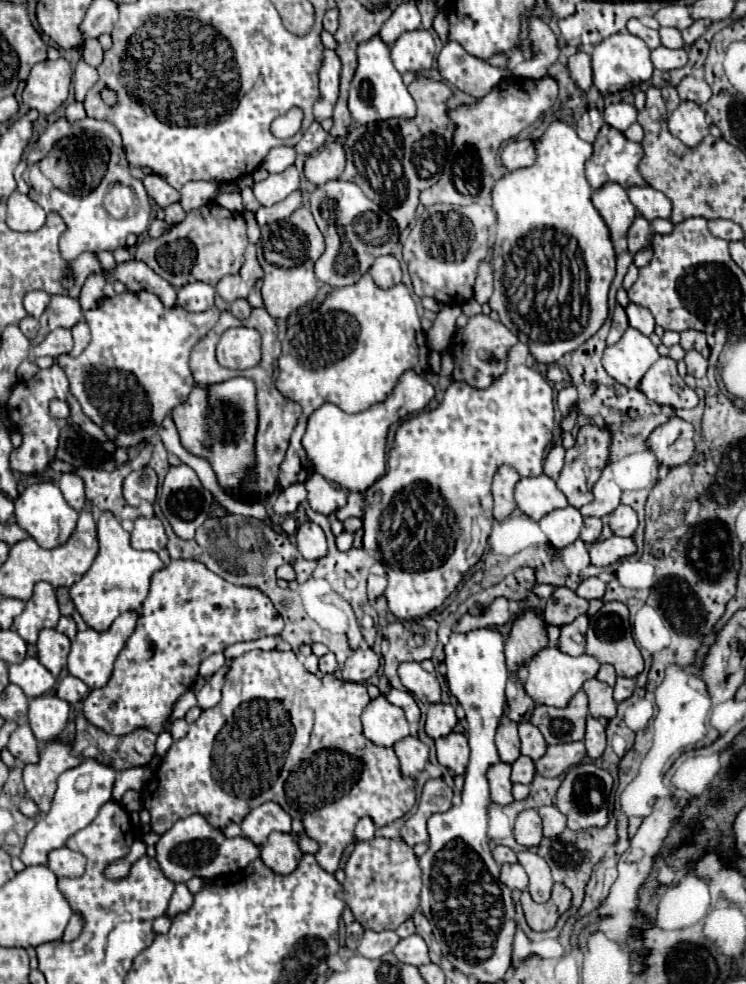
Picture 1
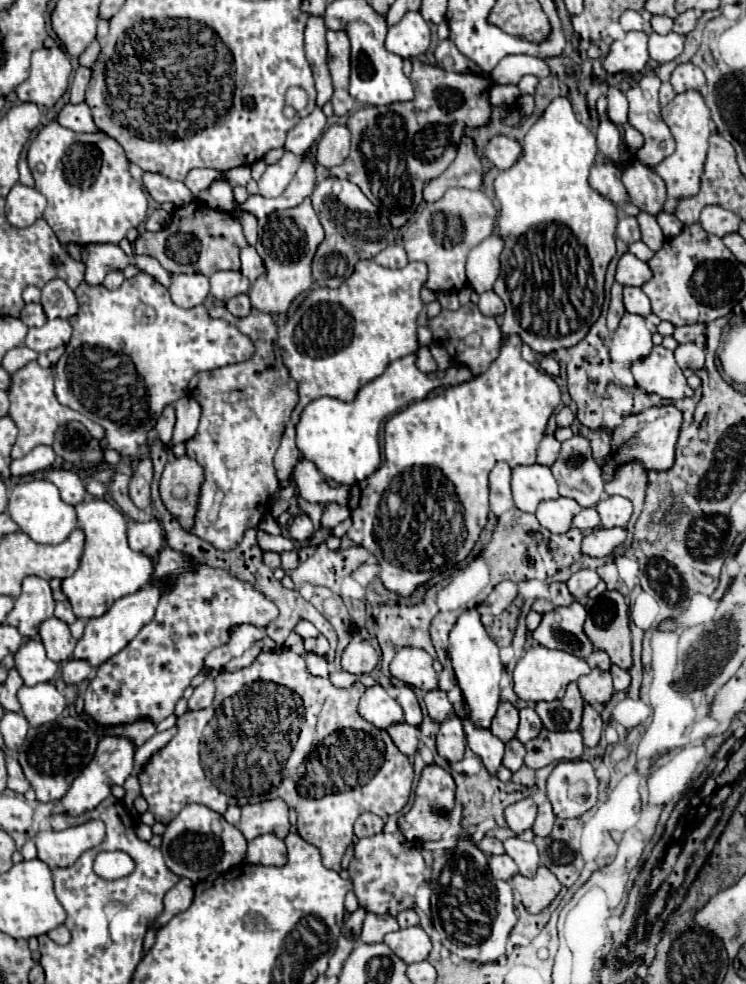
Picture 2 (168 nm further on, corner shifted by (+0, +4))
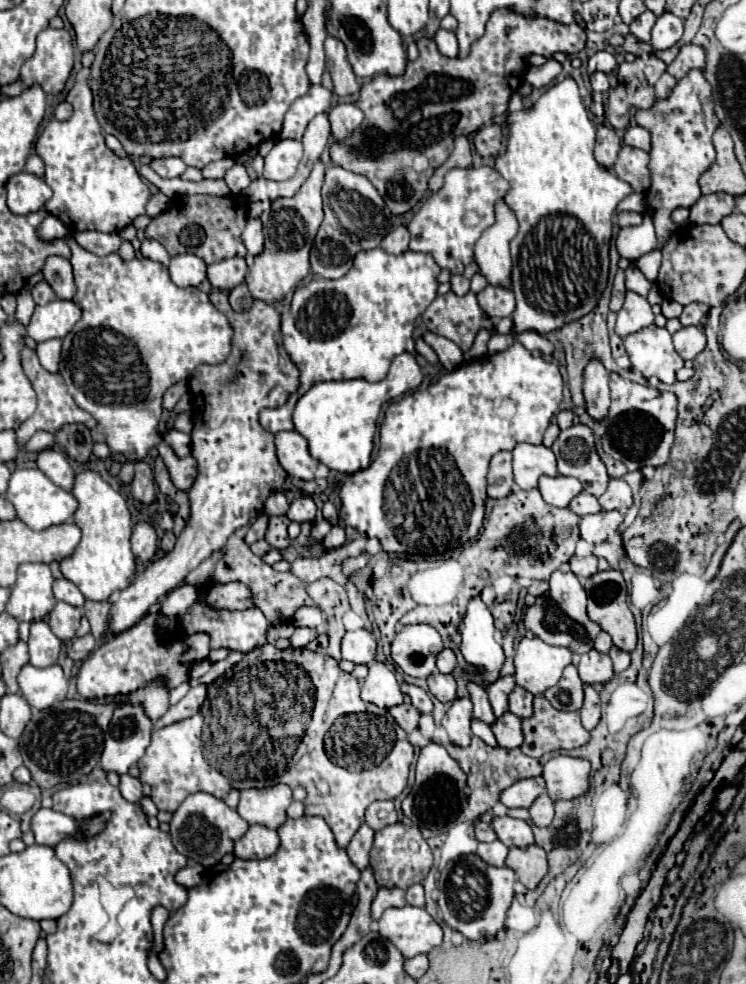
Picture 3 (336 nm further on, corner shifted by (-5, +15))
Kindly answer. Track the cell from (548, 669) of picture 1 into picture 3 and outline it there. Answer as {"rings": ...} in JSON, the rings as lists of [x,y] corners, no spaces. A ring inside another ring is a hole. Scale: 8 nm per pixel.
{"rings":[[[523,638],[515,648],[515,682],[531,694],[541,694],[555,686],[563,668],[571,664],[567,648],[549,646],[541,638]]]}

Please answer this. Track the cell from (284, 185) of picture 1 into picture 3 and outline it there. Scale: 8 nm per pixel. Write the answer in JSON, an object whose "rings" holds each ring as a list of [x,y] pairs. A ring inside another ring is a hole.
{"rings":[[[279,140],[273,150],[265,156],[263,178],[267,180],[289,180],[303,156],[299,140]]]}

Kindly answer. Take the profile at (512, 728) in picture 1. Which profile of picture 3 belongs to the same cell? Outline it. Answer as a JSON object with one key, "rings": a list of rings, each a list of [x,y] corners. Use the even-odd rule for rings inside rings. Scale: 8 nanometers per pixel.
{"rings":[[[499,676],[495,682],[485,686],[485,692],[489,696],[489,702],[491,702],[495,716],[501,716],[507,712],[507,696],[513,688],[515,688],[513,676]]]}

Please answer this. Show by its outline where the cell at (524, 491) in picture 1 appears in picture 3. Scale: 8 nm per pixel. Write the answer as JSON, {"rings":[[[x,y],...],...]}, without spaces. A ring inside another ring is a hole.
{"rings":[[[517,444],[513,448],[513,476],[515,484],[523,490],[535,488],[539,476],[557,476],[557,462],[555,454],[545,448],[543,444]]]}

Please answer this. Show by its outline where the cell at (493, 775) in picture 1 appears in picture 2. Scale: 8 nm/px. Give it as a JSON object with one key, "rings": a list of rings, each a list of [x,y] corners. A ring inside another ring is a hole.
{"rings":[[[468,717],[464,721],[464,731],[466,731],[470,749],[484,761],[484,767],[488,769],[488,773],[496,775],[496,771],[504,759],[504,751],[506,751],[504,743],[500,739],[496,739],[490,731],[480,731],[478,727],[474,727],[474,723]]]}

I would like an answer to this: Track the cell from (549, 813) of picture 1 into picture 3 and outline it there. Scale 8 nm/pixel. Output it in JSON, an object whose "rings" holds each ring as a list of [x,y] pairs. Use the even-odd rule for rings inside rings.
{"rings":[[[543,792],[529,808],[529,814],[531,814],[531,820],[535,826],[549,826],[551,820],[553,820],[553,800]]]}

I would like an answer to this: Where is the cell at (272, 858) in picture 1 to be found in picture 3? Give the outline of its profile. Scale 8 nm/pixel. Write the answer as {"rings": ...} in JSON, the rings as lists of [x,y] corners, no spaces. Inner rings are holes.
{"rings":[[[259,824],[249,826],[249,830],[235,840],[233,856],[241,860],[257,860],[267,858],[279,848],[279,836],[271,828],[261,828]]]}

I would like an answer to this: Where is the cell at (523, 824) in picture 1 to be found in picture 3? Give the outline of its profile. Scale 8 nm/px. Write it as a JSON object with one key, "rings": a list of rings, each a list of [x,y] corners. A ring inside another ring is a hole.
{"rings":[[[541,776],[535,778],[523,778],[505,788],[499,796],[499,800],[507,808],[529,808],[533,800],[545,790],[545,780]]]}

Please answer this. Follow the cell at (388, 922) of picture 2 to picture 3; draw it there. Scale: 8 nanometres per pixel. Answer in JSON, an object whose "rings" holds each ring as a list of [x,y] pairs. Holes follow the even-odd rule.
{"rings":[[[379,888],[375,900],[373,900],[373,906],[371,906],[371,914],[373,914],[373,920],[379,920],[381,914],[391,908],[391,906],[405,906],[405,890],[403,888]]]}

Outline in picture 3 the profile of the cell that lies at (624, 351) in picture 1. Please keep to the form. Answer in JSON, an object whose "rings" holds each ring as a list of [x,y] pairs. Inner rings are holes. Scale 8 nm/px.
{"rings":[[[627,292],[623,308],[617,312],[617,324],[615,324],[615,332],[625,338],[631,332],[637,332],[645,326],[653,324],[653,310],[651,304],[647,302],[647,298],[635,294],[635,292]]]}

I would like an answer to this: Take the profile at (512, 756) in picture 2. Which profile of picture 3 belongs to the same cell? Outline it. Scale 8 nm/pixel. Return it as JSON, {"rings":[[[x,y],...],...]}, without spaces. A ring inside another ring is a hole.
{"rings":[[[505,712],[491,724],[491,730],[497,738],[497,744],[503,748],[519,748],[521,746],[521,720],[511,712]]]}

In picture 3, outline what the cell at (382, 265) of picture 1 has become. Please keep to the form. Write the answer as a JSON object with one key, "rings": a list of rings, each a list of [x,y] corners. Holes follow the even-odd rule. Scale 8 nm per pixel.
{"rings":[[[397,226],[393,232],[389,232],[383,242],[381,248],[389,254],[401,254],[409,248],[409,232],[405,226]]]}

